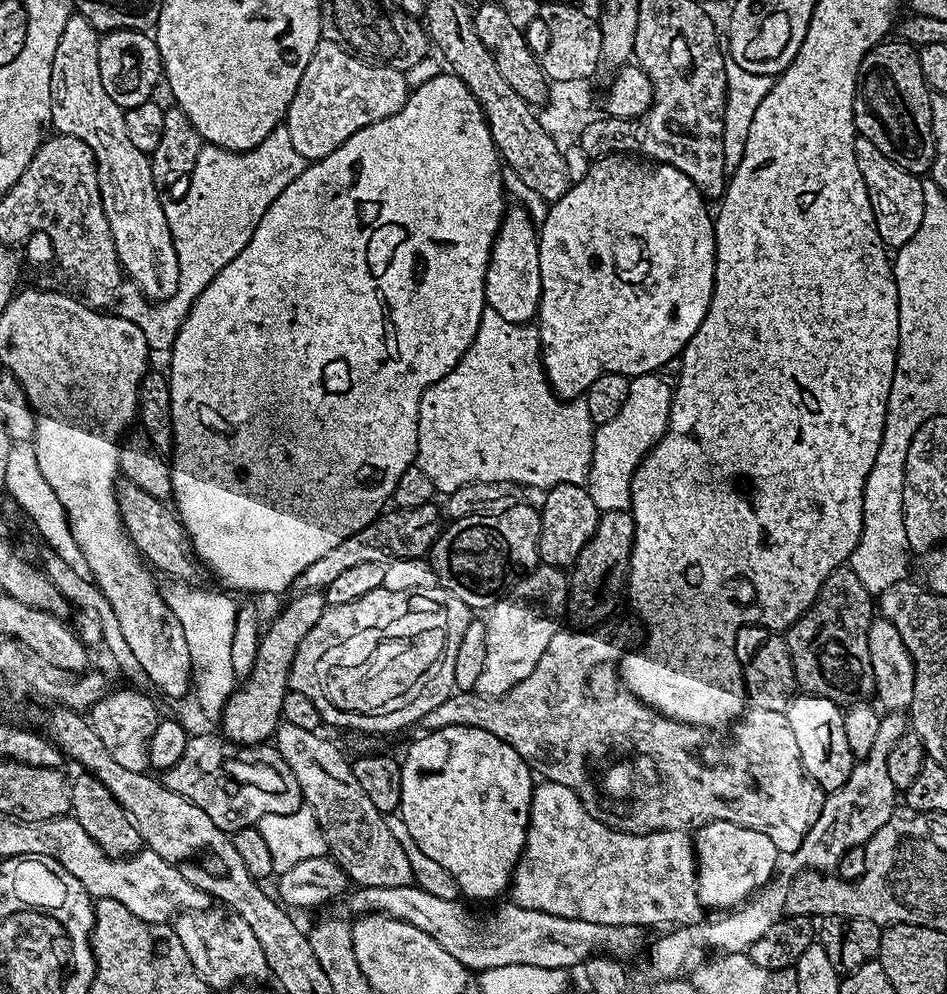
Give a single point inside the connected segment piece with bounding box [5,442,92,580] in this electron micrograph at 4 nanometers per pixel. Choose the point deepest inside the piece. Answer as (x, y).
(24, 484)

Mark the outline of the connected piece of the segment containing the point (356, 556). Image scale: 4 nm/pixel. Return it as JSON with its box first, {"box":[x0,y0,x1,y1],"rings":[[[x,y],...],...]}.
{"box":[291,503,442,592],"rings":[[[435,503],[426,506],[414,506],[413,508],[393,507],[385,510],[371,520],[358,534],[350,534],[346,542],[338,542],[334,550],[330,550],[324,557],[318,558],[298,578],[292,583],[291,591],[297,592],[324,592],[330,582],[338,579],[338,574],[343,574],[345,570],[350,570],[350,566],[359,566],[361,562],[378,562],[387,565],[394,560],[405,560],[414,558],[415,560],[427,557],[431,553],[432,545],[442,531],[442,512]]]}

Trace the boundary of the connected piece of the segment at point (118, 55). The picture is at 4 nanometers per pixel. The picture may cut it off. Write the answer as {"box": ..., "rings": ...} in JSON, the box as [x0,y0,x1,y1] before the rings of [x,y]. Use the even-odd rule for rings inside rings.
{"box":[98,28,164,110],"rings":[[[116,28],[113,32],[104,32],[98,42],[98,74],[102,74],[102,86],[106,86],[106,94],[118,102],[118,106],[125,110],[142,106],[151,101],[156,95],[156,87],[161,87],[164,63],[160,61],[160,51],[155,39],[136,28]]]}

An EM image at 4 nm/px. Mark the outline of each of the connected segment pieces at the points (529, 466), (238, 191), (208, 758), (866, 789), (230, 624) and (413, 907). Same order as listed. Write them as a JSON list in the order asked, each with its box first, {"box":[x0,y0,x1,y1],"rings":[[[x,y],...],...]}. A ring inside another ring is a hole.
[{"box":[415,307,594,494],"rings":[[[485,307],[478,334],[470,342],[470,350],[420,399],[418,418],[418,450],[415,467],[430,477],[437,493],[447,494],[467,484],[510,482],[539,490],[559,484],[584,484],[592,461],[594,425],[590,410],[582,398],[562,400],[548,385],[544,364],[540,361],[540,330],[532,324],[506,322],[502,314]]]},{"box":[114,126,306,362],"rings":[[[287,126],[275,128],[258,146],[254,146],[245,152],[231,152],[225,148],[219,148],[213,144],[205,144],[204,149],[198,154],[198,162],[194,166],[192,175],[186,181],[188,189],[184,192],[181,200],[168,200],[164,206],[166,222],[170,226],[170,238],[174,238],[174,254],[178,254],[178,290],[170,294],[165,300],[150,301],[143,296],[131,282],[121,283],[120,295],[116,298],[114,305],[115,315],[126,318],[126,322],[134,322],[142,334],[146,334],[146,346],[153,357],[156,356],[164,362],[171,361],[174,338],[178,338],[178,330],[182,322],[190,314],[190,306],[214,282],[218,270],[230,266],[242,250],[246,250],[246,242],[254,238],[254,230],[258,230],[258,222],[262,222],[262,214],[270,210],[270,202],[302,174],[306,162],[298,150],[294,150],[294,141],[290,139],[290,130]]]},{"box":[162,732,302,834],"rings":[[[200,732],[189,735],[186,750],[182,758],[174,762],[174,766],[167,768],[162,774],[164,785],[174,794],[180,796],[181,801],[198,806],[206,812],[207,817],[218,826],[219,830],[229,834],[256,826],[267,815],[288,815],[299,810],[302,805],[299,784],[290,770],[287,762],[271,743],[236,744],[224,735],[212,732]]]},{"box":[782,710,909,876],"rings":[[[892,710],[881,715],[878,735],[870,754],[853,763],[850,777],[842,787],[825,797],[822,812],[802,840],[802,845],[783,857],[782,866],[790,872],[789,875],[794,876],[808,869],[823,872],[835,869],[850,848],[867,844],[869,838],[890,820],[898,804],[898,791],[890,779],[887,762],[890,752],[909,728],[909,717],[903,711]]]},{"box":[159,578,238,721],"rings":[[[164,578],[159,581],[159,585],[166,606],[170,606],[174,618],[178,618],[182,631],[186,633],[186,646],[190,646],[192,659],[196,704],[206,719],[219,721],[226,702],[238,688],[234,662],[230,662],[230,646],[234,646],[237,601],[232,601],[233,597],[227,591],[210,592],[204,589],[204,586],[186,584],[181,580]]]},{"box":[347,884,644,974],"rings":[[[415,884],[398,888],[361,886],[353,889],[347,900],[354,916],[384,914],[416,926],[468,971],[478,974],[486,969],[510,965],[572,970],[572,967],[583,965],[596,953],[607,954],[624,962],[635,954],[638,939],[644,934],[643,927],[636,925],[602,925],[562,918],[524,909],[511,902],[505,902],[484,915],[467,910],[459,899],[450,901],[437,898]]]}]

